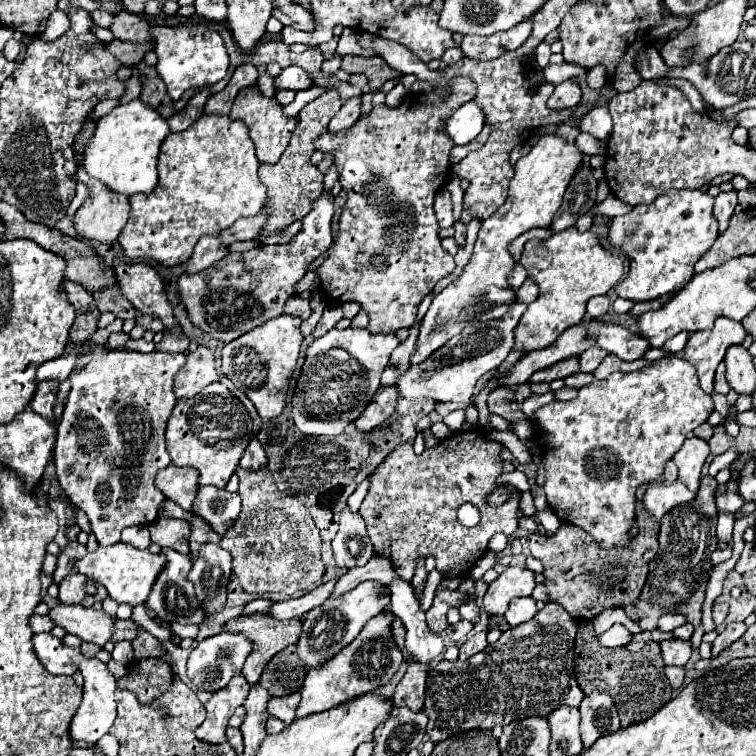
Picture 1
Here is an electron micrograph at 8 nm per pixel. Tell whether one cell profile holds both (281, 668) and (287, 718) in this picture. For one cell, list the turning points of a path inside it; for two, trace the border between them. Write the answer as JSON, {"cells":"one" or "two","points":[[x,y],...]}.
{"cells":"two","points":[[271,697],[284,697],[295,694],[296,692],[301,693]]}

